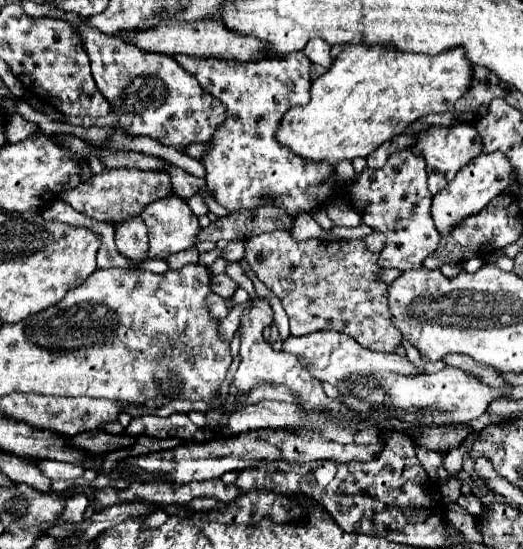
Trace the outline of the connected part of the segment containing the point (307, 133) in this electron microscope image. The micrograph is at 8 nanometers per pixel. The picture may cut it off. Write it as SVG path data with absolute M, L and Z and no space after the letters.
M345 45L333 67L313 81L311 101L285 113L277 141L303 159L337 165L343 159L369 157L379 145L427 113L453 113L455 101L467 93L473 65L463 47L439 55L413 55L389 45Z

